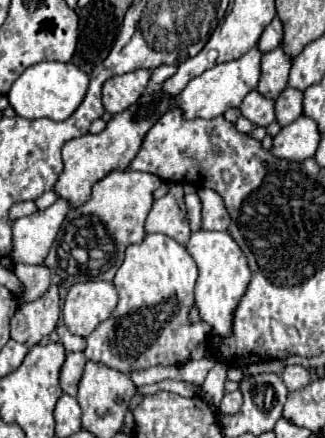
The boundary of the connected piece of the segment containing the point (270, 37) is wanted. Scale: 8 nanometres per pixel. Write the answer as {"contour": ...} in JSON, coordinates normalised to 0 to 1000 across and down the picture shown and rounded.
{"contour":[[[843,41],[818,68],[806,73],[800,91],[794,91],[794,114],[800,119],[831,119],[843,110],[855,110],[855,100],[868,96],[868,50],[855,41]]]}

